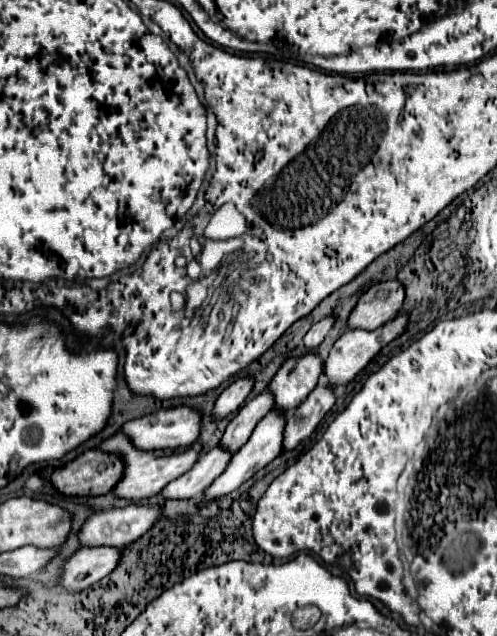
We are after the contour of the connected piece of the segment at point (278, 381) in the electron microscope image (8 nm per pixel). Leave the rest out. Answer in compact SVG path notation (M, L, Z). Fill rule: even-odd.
M314 353L284 361L280 371L272 377L272 381L266 387L274 397L274 407L282 413L296 409L316 387L320 375L322 361Z

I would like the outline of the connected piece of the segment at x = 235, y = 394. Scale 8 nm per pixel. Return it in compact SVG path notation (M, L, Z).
M238 379L230 387L226 387L214 403L212 417L214 419L224 419L224 417L236 413L242 407L242 403L246 401L248 393L252 391L252 383L254 383L252 379Z

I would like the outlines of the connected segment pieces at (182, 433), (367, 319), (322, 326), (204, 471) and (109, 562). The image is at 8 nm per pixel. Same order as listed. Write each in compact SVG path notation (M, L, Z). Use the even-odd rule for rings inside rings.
M190 407L162 409L124 423L118 433L132 437L136 449L176 449L192 445L200 433L200 413Z
M384 281L370 287L348 317L348 329L378 329L394 319L404 301L404 287L398 281Z
M326 317L326 319L314 323L314 325L310 327L310 331L306 333L306 337L304 337L304 345L306 345L306 349L316 349L316 347L324 341L324 337L326 337L326 333L330 331L332 323L334 323L332 317Z
M214 447L212 451L204 453L194 463L194 469L190 469L190 473L184 473L182 477L170 481L170 485L166 485L162 497L164 499L198 497L226 469L230 457L232 457L232 453L228 453L220 447Z
M92 547L78 549L74 555L64 559L58 585L68 591L80 591L98 583L106 573L114 571L120 561L118 547Z

